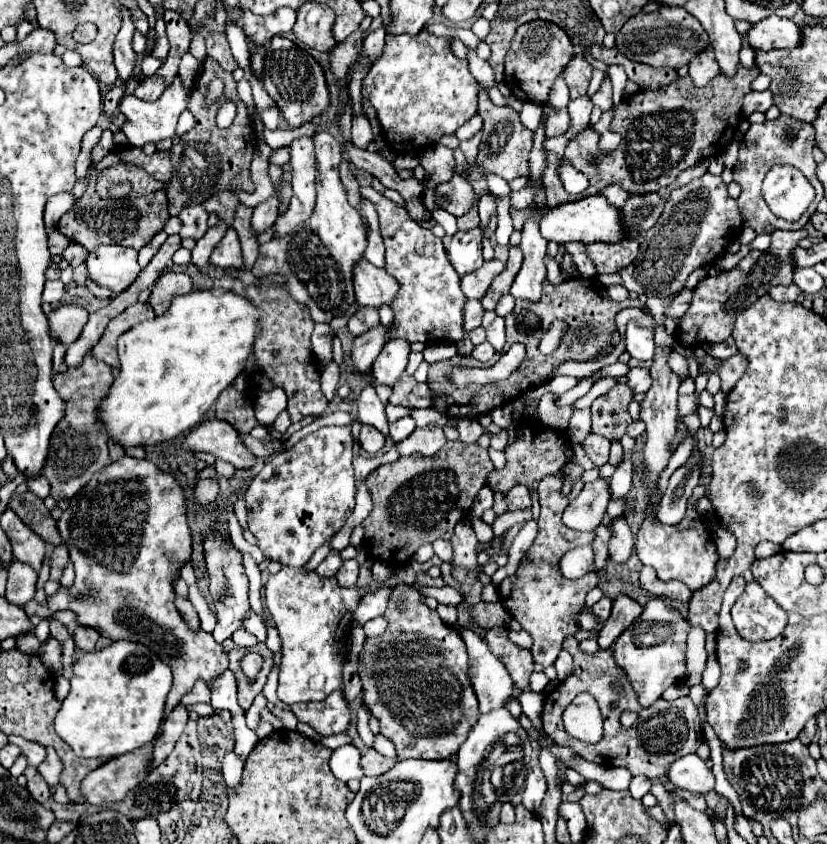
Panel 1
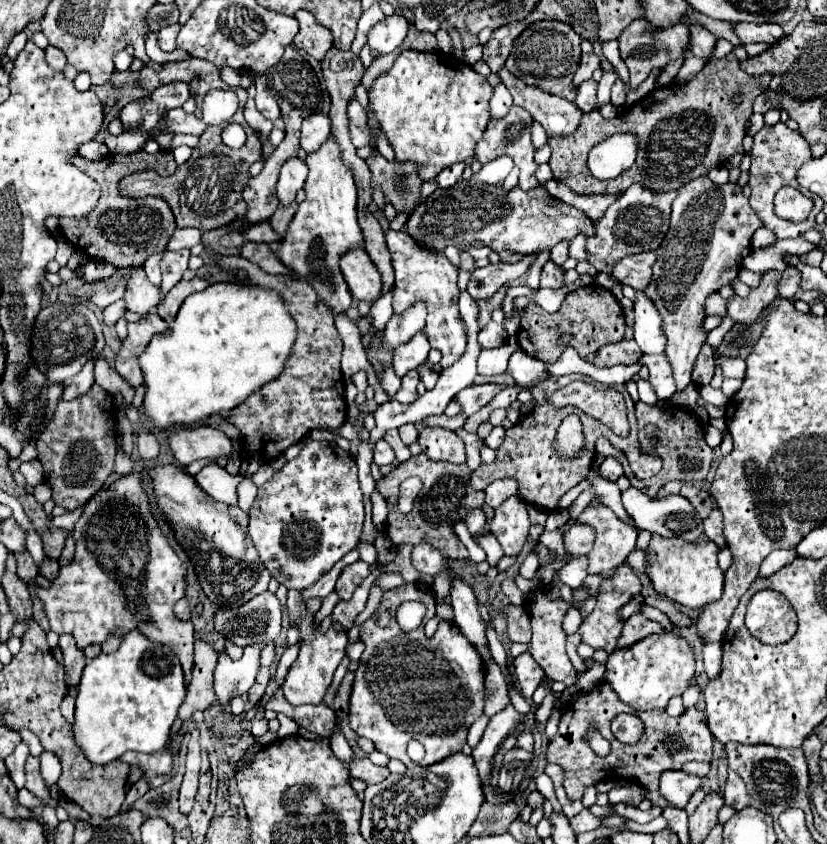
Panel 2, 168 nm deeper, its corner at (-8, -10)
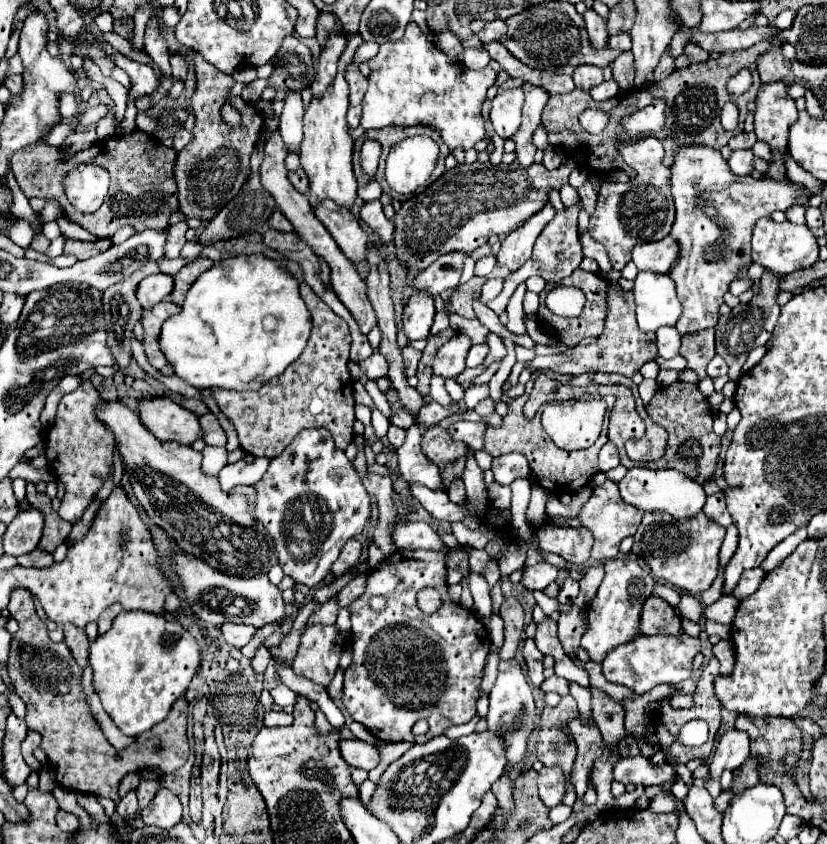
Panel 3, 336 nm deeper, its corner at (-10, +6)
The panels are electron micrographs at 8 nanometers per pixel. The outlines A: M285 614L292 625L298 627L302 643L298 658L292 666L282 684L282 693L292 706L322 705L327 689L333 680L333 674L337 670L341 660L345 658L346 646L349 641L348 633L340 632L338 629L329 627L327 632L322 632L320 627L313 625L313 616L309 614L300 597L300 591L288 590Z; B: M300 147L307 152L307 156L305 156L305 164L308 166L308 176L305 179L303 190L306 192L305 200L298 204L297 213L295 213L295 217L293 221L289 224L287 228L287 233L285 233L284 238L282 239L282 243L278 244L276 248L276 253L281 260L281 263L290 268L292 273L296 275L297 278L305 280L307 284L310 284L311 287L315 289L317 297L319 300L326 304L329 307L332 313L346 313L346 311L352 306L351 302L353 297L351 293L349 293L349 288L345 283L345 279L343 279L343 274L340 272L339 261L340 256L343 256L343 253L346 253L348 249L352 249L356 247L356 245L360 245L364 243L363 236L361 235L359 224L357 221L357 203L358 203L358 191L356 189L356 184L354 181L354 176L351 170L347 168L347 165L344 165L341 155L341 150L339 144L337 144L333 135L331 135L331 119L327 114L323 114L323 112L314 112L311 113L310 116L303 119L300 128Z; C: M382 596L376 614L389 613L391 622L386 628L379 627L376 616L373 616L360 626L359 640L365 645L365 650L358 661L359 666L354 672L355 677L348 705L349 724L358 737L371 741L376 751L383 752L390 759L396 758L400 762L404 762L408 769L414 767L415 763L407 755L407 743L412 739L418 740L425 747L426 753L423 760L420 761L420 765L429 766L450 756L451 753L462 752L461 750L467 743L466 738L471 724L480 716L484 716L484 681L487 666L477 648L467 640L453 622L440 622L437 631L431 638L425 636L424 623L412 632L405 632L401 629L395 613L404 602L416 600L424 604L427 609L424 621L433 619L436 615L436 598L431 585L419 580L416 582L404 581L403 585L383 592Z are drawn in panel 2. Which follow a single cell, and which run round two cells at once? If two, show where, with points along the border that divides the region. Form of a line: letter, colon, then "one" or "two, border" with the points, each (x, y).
A: one
B: two, border (330, 135), (318, 147), (307, 153)
C: one

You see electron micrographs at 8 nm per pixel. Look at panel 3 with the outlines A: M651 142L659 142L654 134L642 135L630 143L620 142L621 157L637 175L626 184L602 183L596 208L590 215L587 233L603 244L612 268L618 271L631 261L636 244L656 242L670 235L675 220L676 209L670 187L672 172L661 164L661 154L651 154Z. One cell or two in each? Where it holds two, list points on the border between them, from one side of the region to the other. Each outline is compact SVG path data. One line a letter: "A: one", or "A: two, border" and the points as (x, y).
A: one

